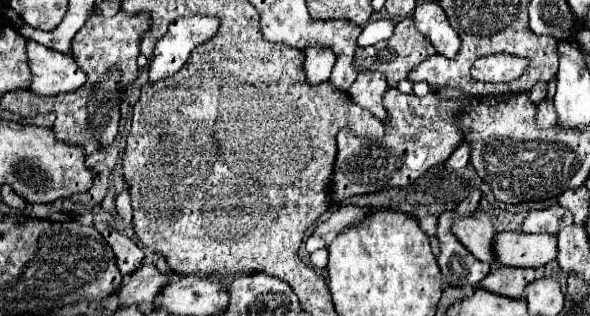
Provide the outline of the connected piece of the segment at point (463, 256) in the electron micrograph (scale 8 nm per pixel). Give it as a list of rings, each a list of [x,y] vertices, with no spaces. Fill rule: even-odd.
[[[473,188],[471,196],[463,202],[459,202],[455,206],[455,210],[451,212],[443,212],[439,216],[439,224],[437,224],[437,234],[435,238],[439,240],[439,268],[441,268],[441,276],[445,284],[453,284],[453,286],[477,286],[487,274],[489,274],[489,266],[479,262],[453,234],[453,224],[457,218],[463,216],[471,216],[473,210],[477,210],[477,198],[479,198],[479,190]]]

